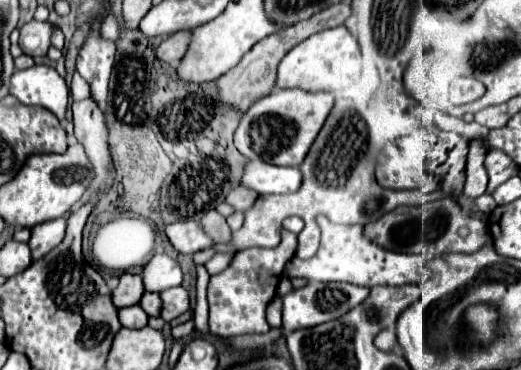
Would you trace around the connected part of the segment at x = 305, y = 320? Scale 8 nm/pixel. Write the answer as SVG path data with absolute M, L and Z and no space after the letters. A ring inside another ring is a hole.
M310 282L308 286L282 296L282 302L284 302L284 308L282 308L282 328L286 330L286 334L290 334L294 330L314 328L318 324L336 320L336 318L344 316L348 310L352 310L354 306L358 306L360 302L364 302L364 298L368 296L368 292L370 292L370 288L356 286L356 284L344 284L344 282Z

